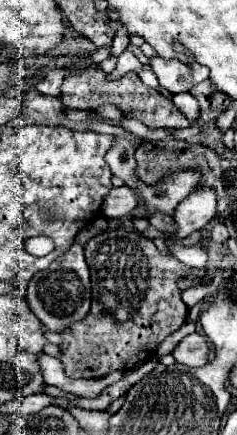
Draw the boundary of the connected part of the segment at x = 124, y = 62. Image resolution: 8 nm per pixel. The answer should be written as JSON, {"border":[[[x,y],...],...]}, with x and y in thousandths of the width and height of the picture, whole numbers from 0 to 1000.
{"border":[[[519,117],[519,122],[502,126],[502,136],[494,136],[494,154],[485,154],[485,163],[460,172],[460,182],[494,182],[494,177],[544,168],[544,163],[586,168],[586,163],[603,163],[603,159],[612,159],[612,154],[586,145],[586,136],[578,136],[561,122]]]}

